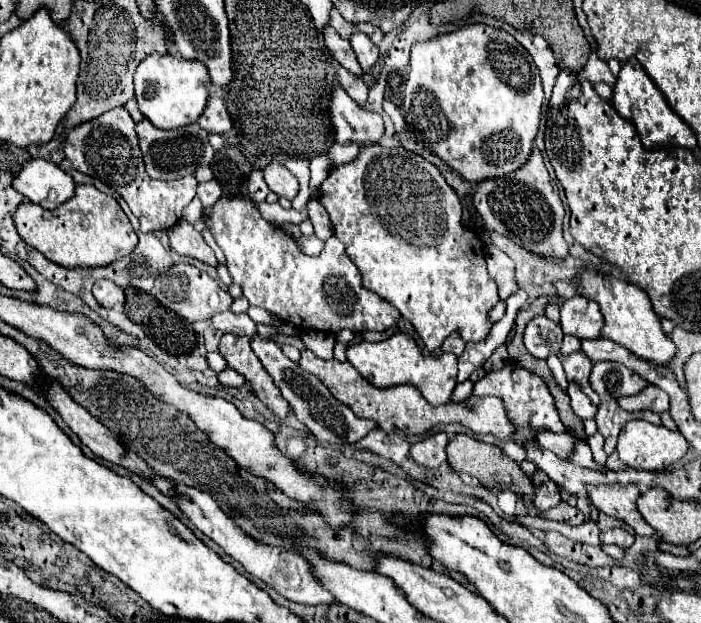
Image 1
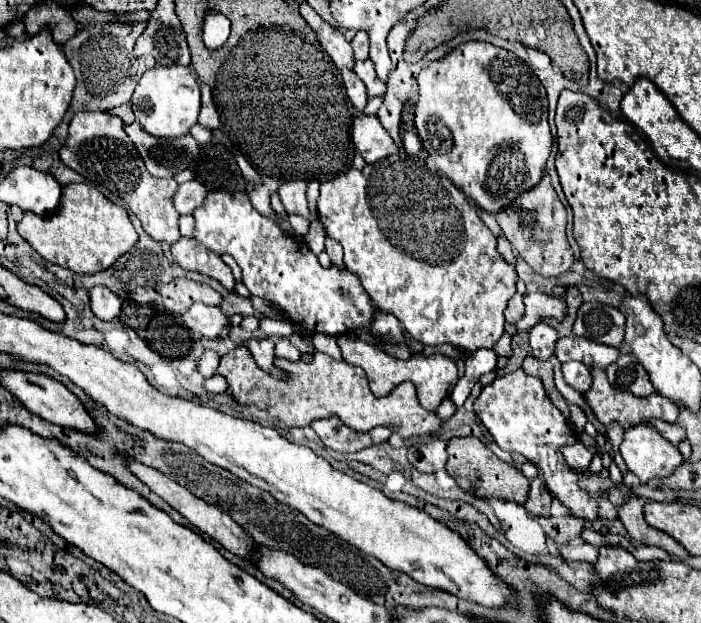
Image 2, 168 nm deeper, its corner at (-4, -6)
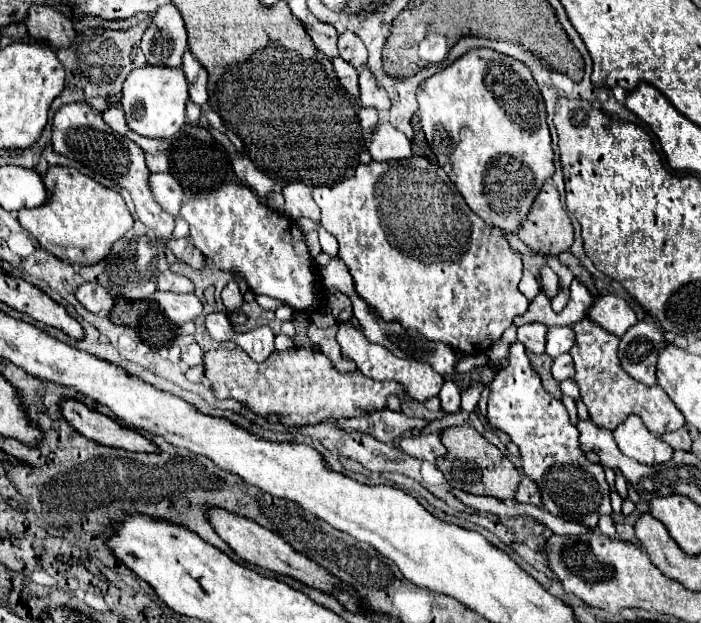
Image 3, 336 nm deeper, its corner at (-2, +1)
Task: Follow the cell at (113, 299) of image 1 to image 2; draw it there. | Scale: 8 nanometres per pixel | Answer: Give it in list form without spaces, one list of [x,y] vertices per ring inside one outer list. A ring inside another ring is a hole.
[[[92,287],[90,289],[90,309],[102,321],[114,321],[120,315],[122,301],[108,287]]]

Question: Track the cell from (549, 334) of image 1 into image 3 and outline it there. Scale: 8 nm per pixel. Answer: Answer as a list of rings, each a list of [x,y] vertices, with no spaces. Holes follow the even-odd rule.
[[[526,324],[518,328],[518,340],[526,346],[528,352],[542,354],[546,350],[546,336],[548,328],[544,324]]]

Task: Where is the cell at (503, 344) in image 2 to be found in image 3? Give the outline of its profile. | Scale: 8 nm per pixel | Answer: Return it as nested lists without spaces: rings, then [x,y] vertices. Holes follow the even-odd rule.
[[[520,342],[510,344],[506,368],[496,372],[490,382],[486,418],[492,428],[506,432],[520,448],[522,470],[540,486],[542,504],[550,514],[596,528],[598,518],[612,512],[610,486],[604,482],[602,466],[588,462],[580,452],[578,428],[570,424],[564,404],[544,390]]]

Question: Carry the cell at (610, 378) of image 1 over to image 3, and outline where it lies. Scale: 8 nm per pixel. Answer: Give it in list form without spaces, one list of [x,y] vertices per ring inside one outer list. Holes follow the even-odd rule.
[[[652,322],[634,324],[620,338],[618,358],[622,370],[634,380],[646,386],[654,386],[658,346],[664,346],[664,336]]]

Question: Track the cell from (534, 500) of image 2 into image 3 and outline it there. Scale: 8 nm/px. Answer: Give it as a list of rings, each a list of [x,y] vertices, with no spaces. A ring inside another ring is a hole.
[[[528,476],[522,478],[518,492],[516,492],[516,502],[524,502],[524,504],[534,504],[534,506],[542,506],[542,498],[540,498],[540,488],[536,486],[534,480],[530,480]]]

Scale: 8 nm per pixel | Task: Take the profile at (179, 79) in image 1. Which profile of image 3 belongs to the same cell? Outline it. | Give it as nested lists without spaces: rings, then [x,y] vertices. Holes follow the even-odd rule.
[[[146,64],[128,74],[122,88],[122,110],[134,132],[148,138],[172,138],[186,120],[188,98],[188,80],[182,68]]]

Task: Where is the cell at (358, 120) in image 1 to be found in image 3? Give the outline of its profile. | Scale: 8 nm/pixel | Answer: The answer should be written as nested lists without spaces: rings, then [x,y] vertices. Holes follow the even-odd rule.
[[[388,122],[376,124],[370,132],[368,152],[374,160],[400,160],[412,156],[410,140]]]

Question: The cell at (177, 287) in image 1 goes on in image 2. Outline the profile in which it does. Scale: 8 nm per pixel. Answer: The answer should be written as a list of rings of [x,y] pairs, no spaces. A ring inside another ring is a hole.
[[[172,279],[170,283],[166,283],[160,289],[164,307],[172,313],[184,313],[186,307],[190,307],[192,303],[200,301],[206,305],[220,305],[222,303],[222,295],[214,289],[210,289],[208,285],[190,281],[190,279]]]

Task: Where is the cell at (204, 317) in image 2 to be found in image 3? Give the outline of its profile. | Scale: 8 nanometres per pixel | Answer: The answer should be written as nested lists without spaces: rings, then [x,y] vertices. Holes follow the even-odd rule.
[[[158,292],[156,302],[164,308],[166,316],[178,326],[186,322],[194,322],[202,314],[202,308],[204,308],[204,304],[194,294]]]

